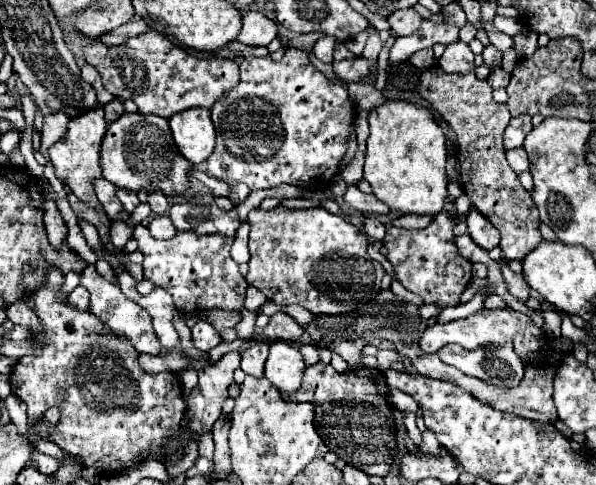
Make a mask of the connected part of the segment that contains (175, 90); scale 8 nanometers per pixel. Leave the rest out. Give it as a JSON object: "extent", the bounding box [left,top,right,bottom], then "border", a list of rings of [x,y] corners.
{"extent":[84,30,240,118],"border":[[[148,30],[120,46],[104,46],[98,40],[84,50],[86,62],[102,74],[104,88],[120,98],[132,100],[140,114],[158,114],[170,118],[188,108],[212,108],[214,102],[240,82],[238,64],[226,58],[198,58],[180,48],[164,34]]]}

